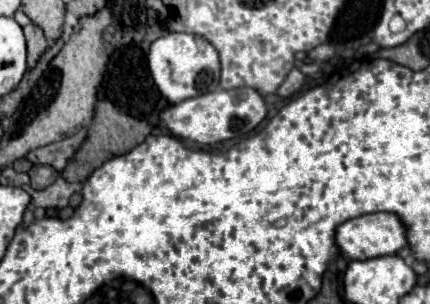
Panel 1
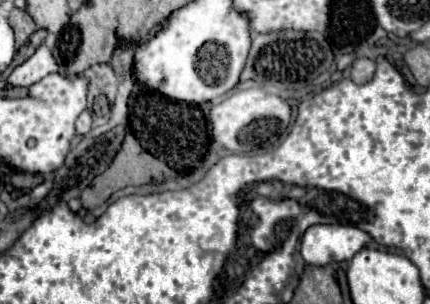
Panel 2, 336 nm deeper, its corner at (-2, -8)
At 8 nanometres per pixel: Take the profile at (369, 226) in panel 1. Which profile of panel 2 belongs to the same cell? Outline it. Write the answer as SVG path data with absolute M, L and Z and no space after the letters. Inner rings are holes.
M318 224L308 228L302 236L300 254L306 264L324 266L332 260L344 262L350 260L356 252L360 252L366 244L372 242L372 236L356 226L332 226L332 224Z

